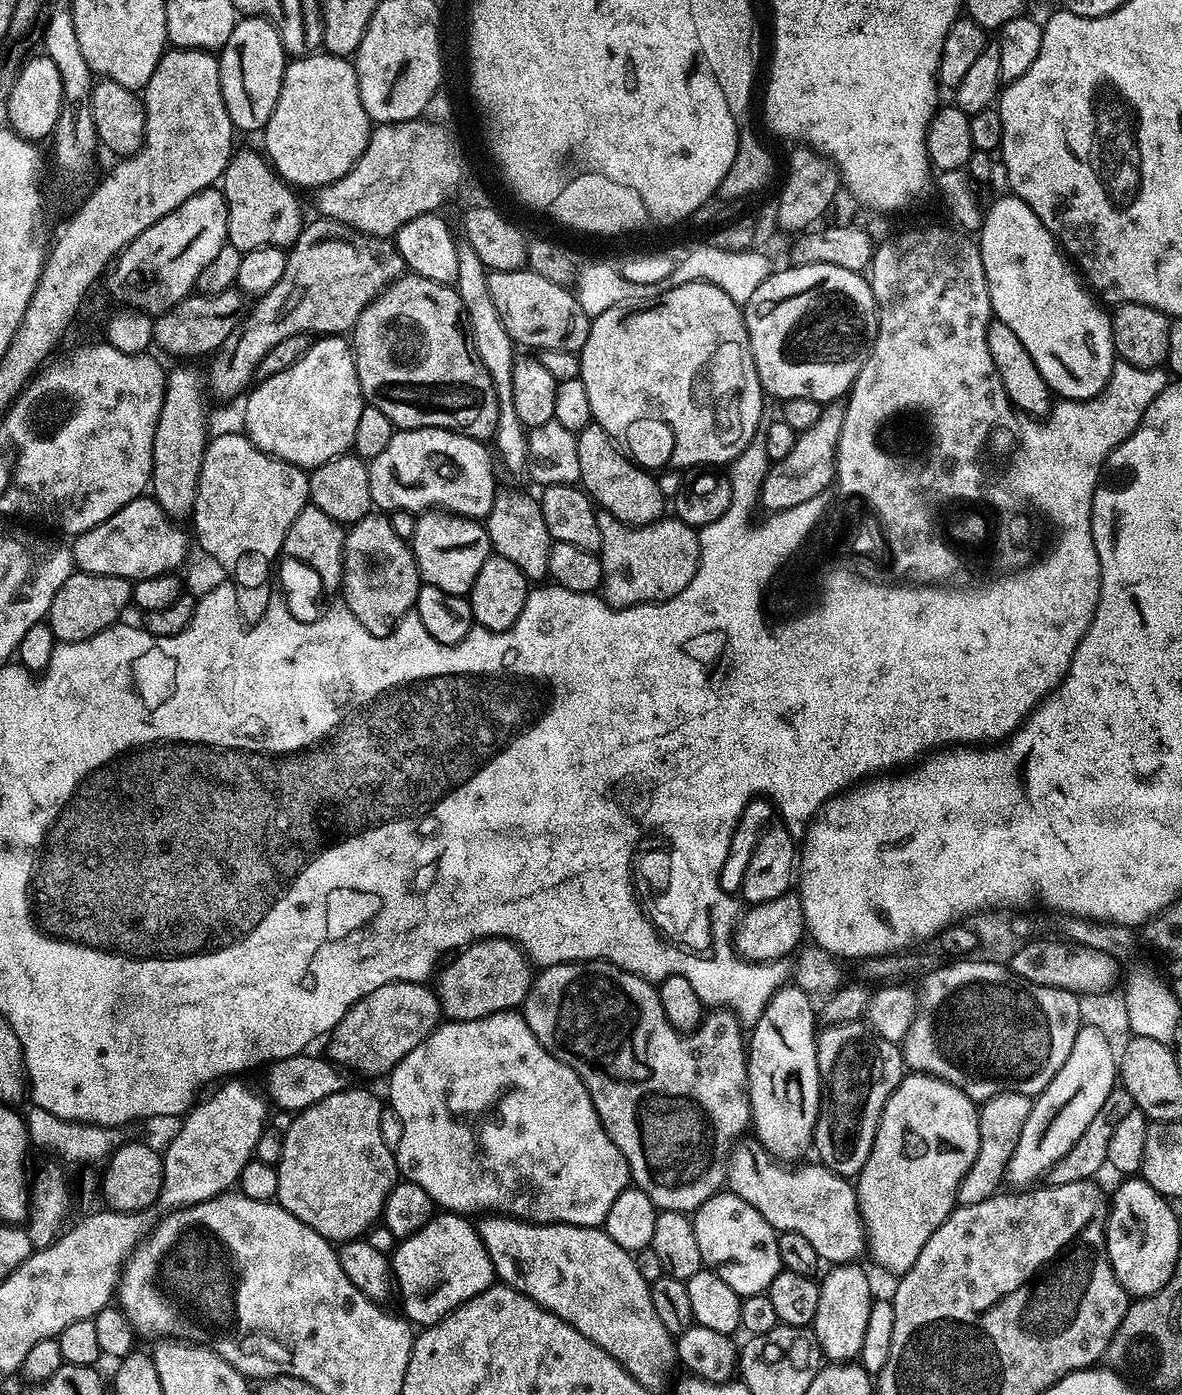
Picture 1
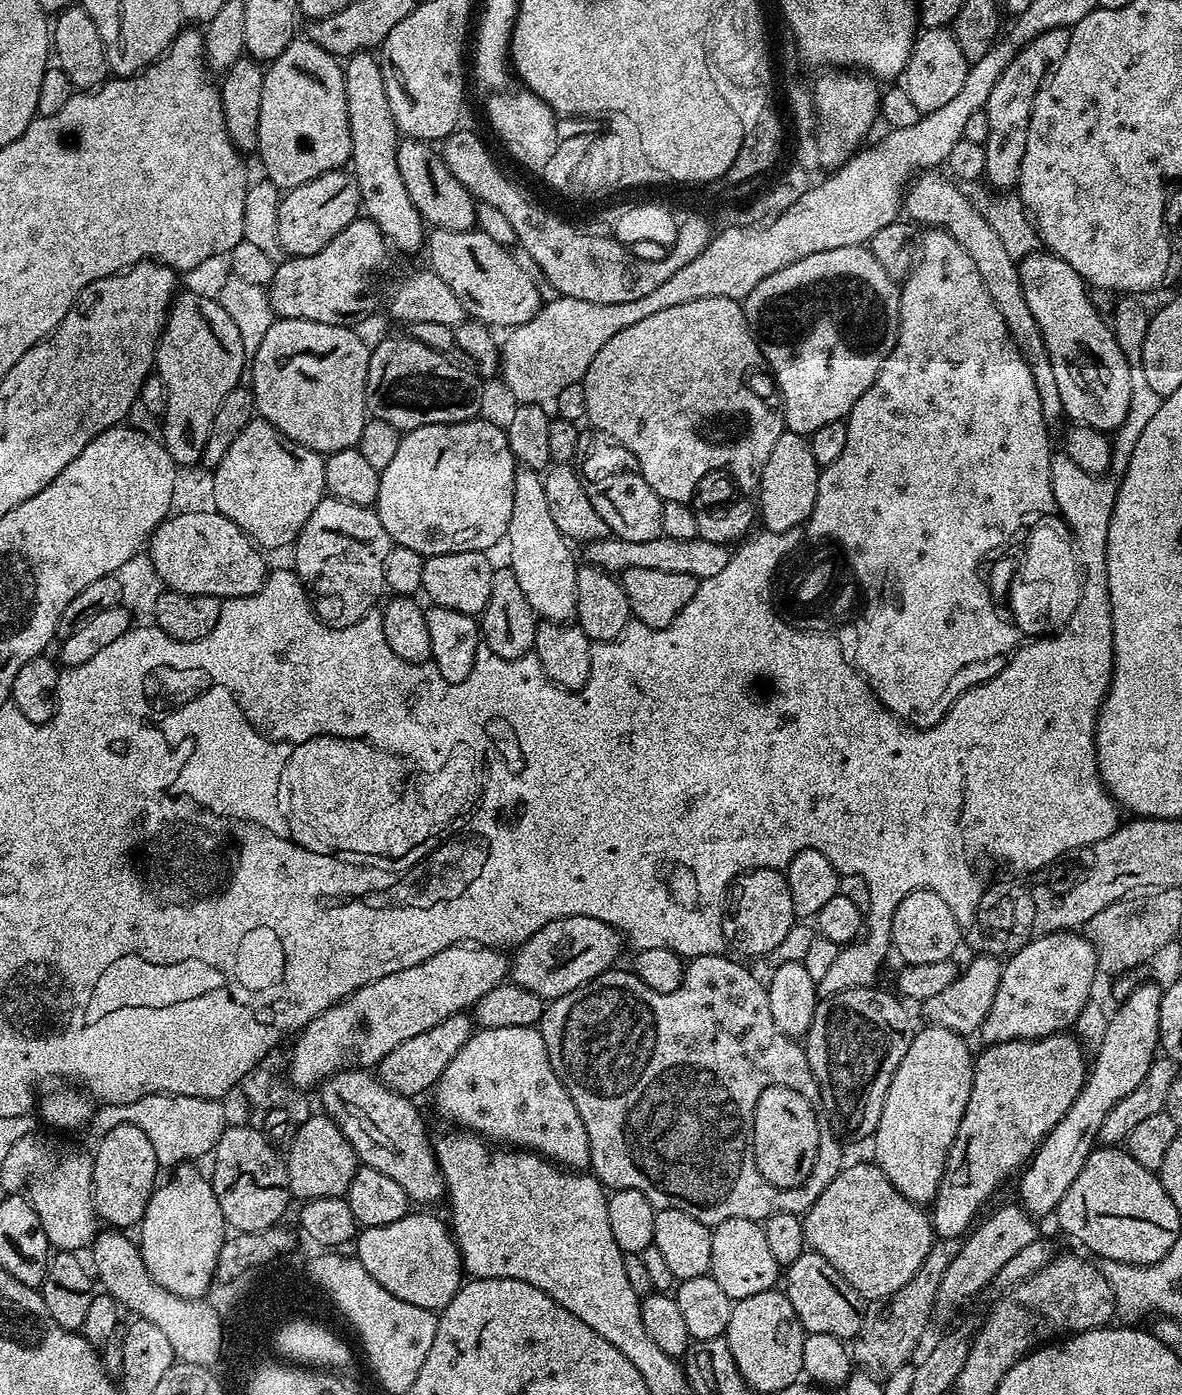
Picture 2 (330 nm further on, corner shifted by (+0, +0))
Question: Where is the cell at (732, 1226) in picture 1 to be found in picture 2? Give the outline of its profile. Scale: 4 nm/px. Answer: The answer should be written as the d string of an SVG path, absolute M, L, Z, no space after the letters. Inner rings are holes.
M730 1218L726 1222L712 1228L712 1270L710 1275L716 1279L718 1286L726 1290L726 1294L733 1302L742 1298L750 1298L750 1294L771 1292L777 1287L776 1279L781 1279L781 1265L774 1262L774 1254L770 1254L766 1243L766 1234L757 1221L746 1218Z

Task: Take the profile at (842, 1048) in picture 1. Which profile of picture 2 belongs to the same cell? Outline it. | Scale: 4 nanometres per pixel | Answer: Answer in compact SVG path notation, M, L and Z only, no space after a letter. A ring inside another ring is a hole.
M879 986L846 989L845 992L821 999L814 1010L810 1030L802 1047L808 1055L810 1070L822 1094L823 1112L830 1118L830 1126L837 1137L868 1136L875 1133L882 1118L882 1106L898 1066L908 1049L908 1012L905 1001L891 991L883 992Z

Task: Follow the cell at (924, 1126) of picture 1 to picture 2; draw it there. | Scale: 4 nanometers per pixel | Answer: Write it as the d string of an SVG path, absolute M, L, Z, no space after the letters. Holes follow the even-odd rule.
M924 1026L917 1036L915 1033L909 1039L906 1054L888 1087L886 1102L882 1106L882 1118L874 1133L875 1163L907 1200L921 1206L931 1205L936 1199L936 1191L942 1182L942 1174L948 1161L948 1151L958 1134L966 1102L970 1102L974 1052L968 1049L964 1040L967 1039L959 1032L935 1026Z

